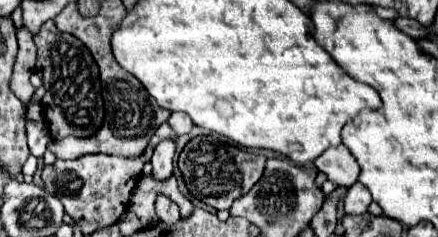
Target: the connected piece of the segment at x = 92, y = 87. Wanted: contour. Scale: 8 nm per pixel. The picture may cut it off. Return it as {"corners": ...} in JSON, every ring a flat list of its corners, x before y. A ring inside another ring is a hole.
{"corners":[[47,20,39,34,33,36,37,44,37,72,45,86,43,114,53,140,63,140,67,136,91,136,103,122,105,110,97,106,99,102,99,70,87,50,87,46,73,34,59,32,53,20]]}

